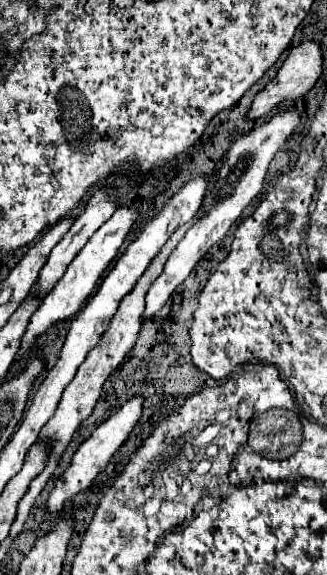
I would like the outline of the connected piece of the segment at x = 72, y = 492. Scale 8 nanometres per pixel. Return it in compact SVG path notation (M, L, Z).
M133 397L129 399L115 415L111 415L105 423L101 423L91 435L89 439L85 439L81 443L81 447L75 451L73 459L71 459L71 465L65 469L65 473L61 475L61 479L55 483L55 487L51 489L49 493L49 499L45 503L45 509L47 513L61 513L65 503L71 501L75 495L83 493L91 483L93 479L107 467L107 463L111 461L111 457L115 455L115 451L127 441L129 433L133 431L133 427L137 425L137 421L141 419L141 413L143 413L143 397Z

